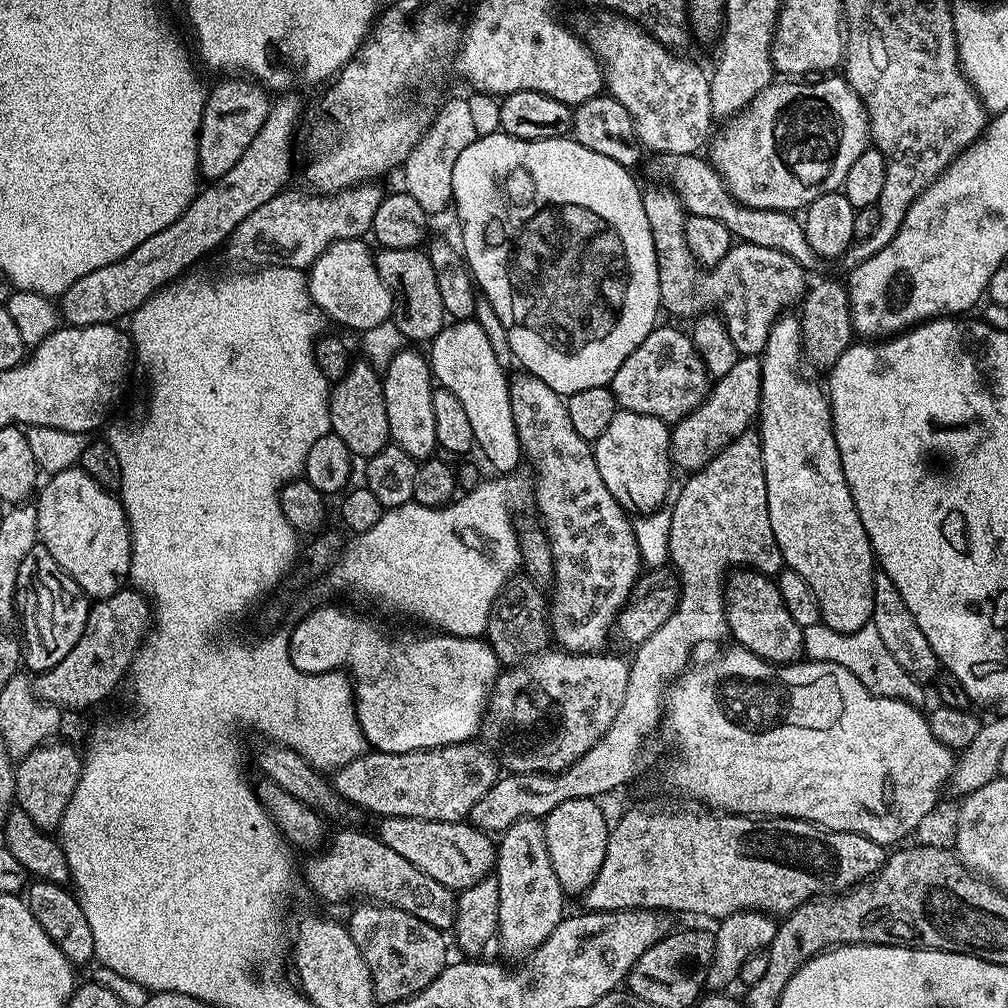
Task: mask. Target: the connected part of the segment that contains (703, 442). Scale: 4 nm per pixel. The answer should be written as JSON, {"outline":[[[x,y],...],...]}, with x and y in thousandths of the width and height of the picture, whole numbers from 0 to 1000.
{"outline":[[[734,353],[731,355],[728,363],[724,363],[724,367],[720,367],[720,371],[713,374],[705,382],[702,395],[696,398],[685,412],[677,415],[669,422],[665,432],[667,435],[667,459],[672,465],[680,464],[680,469],[686,470],[692,464],[698,464],[723,438],[729,436],[743,424],[742,413],[738,409],[747,408],[746,410],[749,410],[754,404],[754,388],[756,387],[756,377],[758,375],[755,362],[754,353]]]}

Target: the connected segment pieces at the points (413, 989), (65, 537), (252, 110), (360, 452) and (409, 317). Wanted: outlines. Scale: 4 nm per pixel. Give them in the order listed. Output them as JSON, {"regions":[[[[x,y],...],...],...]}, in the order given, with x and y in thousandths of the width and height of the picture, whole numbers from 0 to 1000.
{"regions":[[[[361,900],[365,901],[355,902],[343,913],[343,920],[351,931],[351,938],[355,938],[359,950],[363,950],[363,958],[367,958],[374,993],[378,997],[396,998],[416,984],[424,984],[431,970],[438,966],[446,952],[444,937],[440,934],[441,926],[419,915],[419,911],[411,907],[403,907],[403,903]]],[[[77,462],[63,464],[57,472],[48,472],[46,478],[48,481],[39,485],[37,496],[34,496],[39,539],[50,546],[54,558],[58,558],[58,562],[62,562],[62,565],[65,565],[65,569],[69,569],[69,573],[73,573],[92,596],[109,593],[124,582],[131,557],[131,531],[127,528],[127,512],[122,499],[108,485],[97,482],[89,470]]],[[[222,79],[219,83],[214,83],[208,87],[208,94],[202,100],[202,116],[198,122],[198,136],[194,143],[194,153],[198,158],[197,172],[203,175],[203,180],[209,181],[216,178],[236,157],[244,151],[244,145],[248,143],[258,131],[260,125],[266,118],[266,105],[268,95],[262,92],[262,87],[258,83],[253,83],[250,79]]],[[[350,360],[339,376],[332,378],[324,398],[325,414],[329,420],[327,427],[335,435],[339,435],[339,438],[343,438],[343,442],[353,454],[375,450],[375,446],[379,446],[387,439],[378,370],[372,369],[369,366],[372,364],[368,360],[360,360]]],[[[382,246],[372,251],[373,263],[377,275],[389,290],[391,303],[391,320],[404,338],[421,337],[427,339],[442,324],[442,311],[438,304],[438,292],[435,288],[435,272],[427,260],[424,249],[417,246]]]]}

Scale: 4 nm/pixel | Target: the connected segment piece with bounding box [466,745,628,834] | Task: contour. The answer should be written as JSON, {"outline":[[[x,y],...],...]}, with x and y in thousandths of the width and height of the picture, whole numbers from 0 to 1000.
{"outline":[[[590,739],[577,752],[570,754],[563,762],[551,768],[539,766],[523,766],[520,769],[500,770],[489,785],[478,789],[470,796],[462,813],[471,821],[485,827],[498,827],[510,815],[525,812],[539,812],[550,804],[550,800],[558,800],[558,796],[566,794],[586,794],[610,787],[615,774],[619,774],[623,766],[611,766],[611,758],[607,758],[607,746],[599,746],[599,742]]]}

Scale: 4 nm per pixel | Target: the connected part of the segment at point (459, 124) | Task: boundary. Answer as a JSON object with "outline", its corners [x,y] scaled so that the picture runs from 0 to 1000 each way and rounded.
{"outline":[[[448,97],[438,102],[436,111],[431,115],[418,138],[402,158],[400,188],[407,192],[415,204],[426,214],[432,214],[443,203],[447,203],[449,192],[449,167],[462,146],[474,137],[469,124],[464,98]]]}

